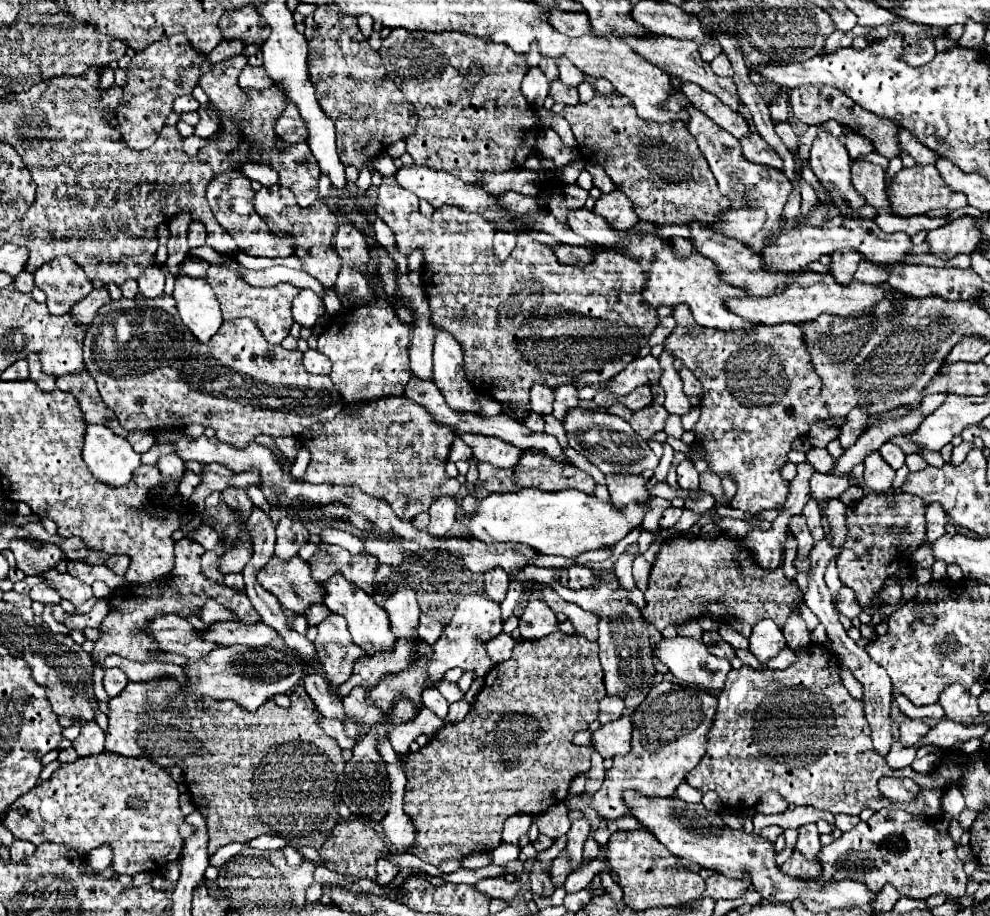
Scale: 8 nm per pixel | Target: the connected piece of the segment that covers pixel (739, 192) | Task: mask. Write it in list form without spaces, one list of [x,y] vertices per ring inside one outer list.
[[[671,78],[671,98],[667,98],[667,102],[663,102],[665,110],[687,110],[689,120],[685,122],[687,130],[695,136],[701,154],[705,156],[705,160],[709,162],[709,168],[713,172],[713,176],[717,178],[719,190],[721,194],[725,194],[731,200],[731,208],[749,208],[749,206],[757,206],[759,202],[753,200],[755,196],[751,194],[765,194],[765,212],[767,212],[767,228],[773,228],[779,220],[779,216],[783,214],[783,206],[789,198],[791,192],[791,182],[787,180],[787,176],[781,170],[763,166],[763,164],[753,164],[749,162],[743,152],[741,152],[741,144],[737,138],[733,138],[729,132],[725,132],[721,126],[717,126],[709,116],[705,116],[703,112],[695,110],[691,106],[691,102],[687,102],[687,98],[683,98],[681,86],[683,80],[681,78]]]

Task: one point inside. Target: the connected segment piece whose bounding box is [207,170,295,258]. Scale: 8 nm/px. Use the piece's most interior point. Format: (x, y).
(230, 195)

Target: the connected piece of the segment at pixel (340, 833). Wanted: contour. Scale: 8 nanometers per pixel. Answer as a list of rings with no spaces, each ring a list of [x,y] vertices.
[[[339,820],[337,826],[333,826],[331,830],[331,838],[327,838],[317,852],[323,858],[325,868],[339,872],[343,876],[349,876],[351,880],[371,878],[375,882],[375,874],[377,874],[375,864],[379,858],[385,858],[391,850],[389,850],[389,844],[385,842],[385,836],[381,836],[373,826],[357,820]]]

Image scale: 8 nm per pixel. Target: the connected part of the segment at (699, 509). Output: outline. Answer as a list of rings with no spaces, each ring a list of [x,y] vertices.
[[[702,490],[699,492],[699,496],[696,500],[687,499],[685,501],[684,508],[689,508],[698,514],[704,514],[715,505],[715,499]]]

